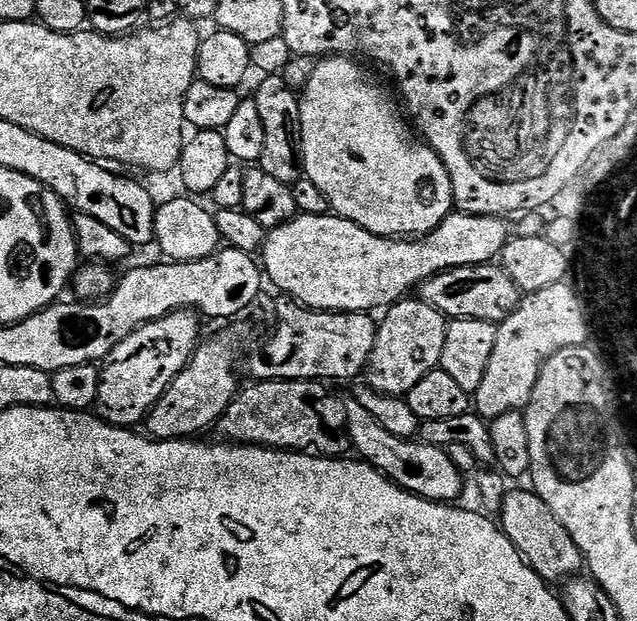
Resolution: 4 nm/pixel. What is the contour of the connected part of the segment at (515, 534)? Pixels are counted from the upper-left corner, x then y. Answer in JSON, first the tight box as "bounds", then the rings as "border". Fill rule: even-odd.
{"bounds":[499,488,583,583],"border":[[[510,488],[506,492],[499,514],[501,529],[546,583],[561,583],[578,576],[583,569],[583,558],[575,539],[571,539],[567,527],[563,527],[559,519],[555,519],[555,511],[551,511],[551,507],[543,503],[541,496],[536,491],[526,489]]]}

